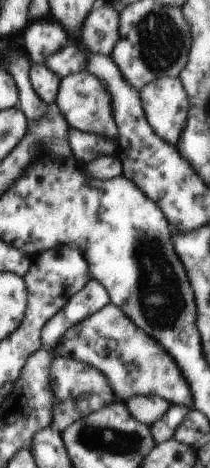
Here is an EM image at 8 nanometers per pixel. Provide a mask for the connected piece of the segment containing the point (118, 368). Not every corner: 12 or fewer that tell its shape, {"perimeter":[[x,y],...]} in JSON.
{"perimeter":[[112,303],[51,354],[100,370],[118,401],[194,406],[160,342]]}

